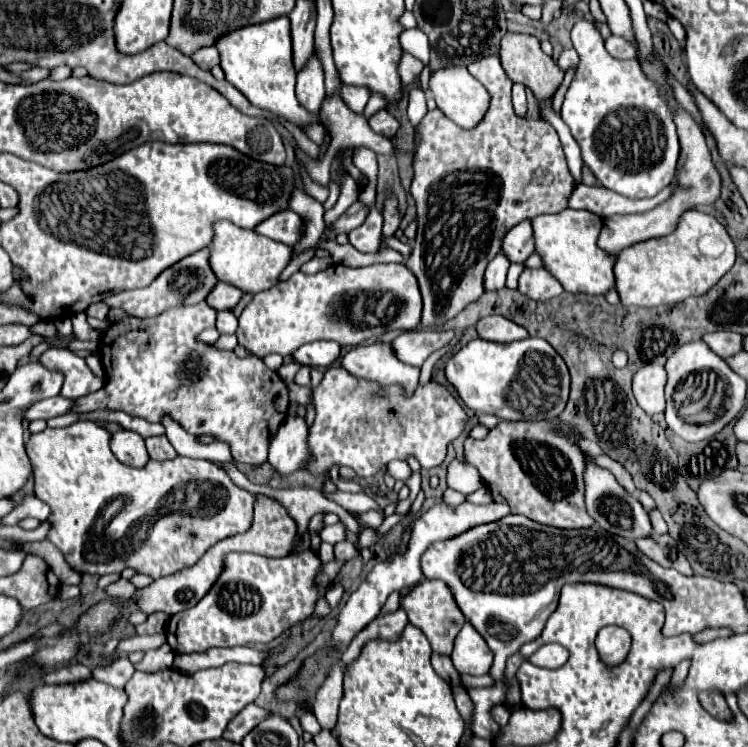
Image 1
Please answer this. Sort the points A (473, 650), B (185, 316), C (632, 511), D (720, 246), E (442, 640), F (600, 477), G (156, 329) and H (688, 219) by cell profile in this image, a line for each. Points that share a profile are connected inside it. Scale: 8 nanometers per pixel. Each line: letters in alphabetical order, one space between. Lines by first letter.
A
B G
C F
D H
E

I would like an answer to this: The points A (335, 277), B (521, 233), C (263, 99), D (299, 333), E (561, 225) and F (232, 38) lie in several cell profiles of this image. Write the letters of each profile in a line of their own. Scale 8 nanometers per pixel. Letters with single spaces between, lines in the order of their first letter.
A D
B
C F
E

